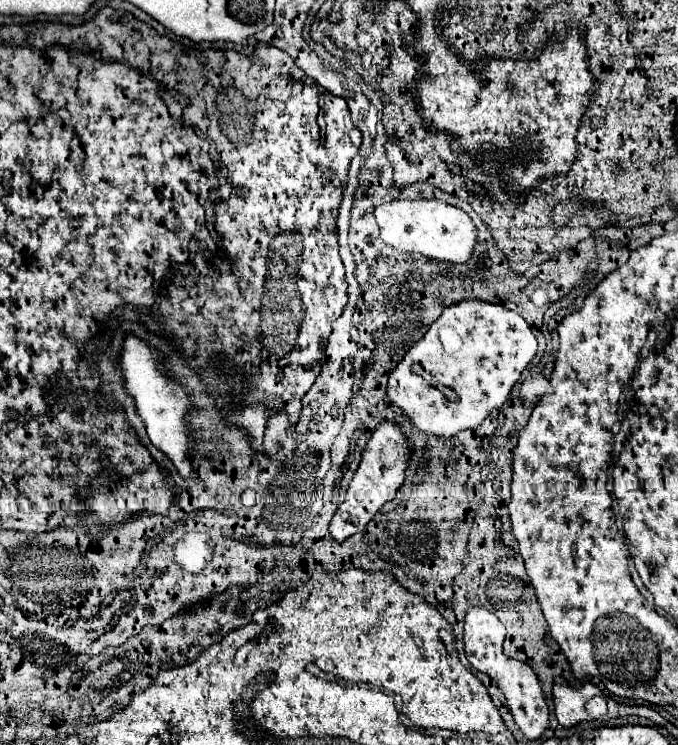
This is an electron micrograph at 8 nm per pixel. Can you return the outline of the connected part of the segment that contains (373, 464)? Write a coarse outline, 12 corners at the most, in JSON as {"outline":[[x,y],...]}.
{"outline":[[384,421],[362,451],[346,501],[330,521],[362,533],[404,481],[410,447]]}

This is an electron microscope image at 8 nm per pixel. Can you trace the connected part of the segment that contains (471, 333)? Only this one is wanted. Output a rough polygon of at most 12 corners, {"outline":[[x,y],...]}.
{"outline":[[446,307],[388,376],[448,439],[508,401],[534,355],[518,313]]}

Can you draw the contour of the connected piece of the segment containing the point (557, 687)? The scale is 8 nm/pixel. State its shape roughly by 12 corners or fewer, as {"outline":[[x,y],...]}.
{"outline":[[554,679],[554,709],[560,725],[588,719],[586,701],[602,695],[598,685],[570,687]]}

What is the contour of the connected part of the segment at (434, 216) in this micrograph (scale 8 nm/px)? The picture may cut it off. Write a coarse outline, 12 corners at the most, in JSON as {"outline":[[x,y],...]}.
{"outline":[[436,199],[376,207],[380,239],[398,251],[466,265],[478,229]]}

